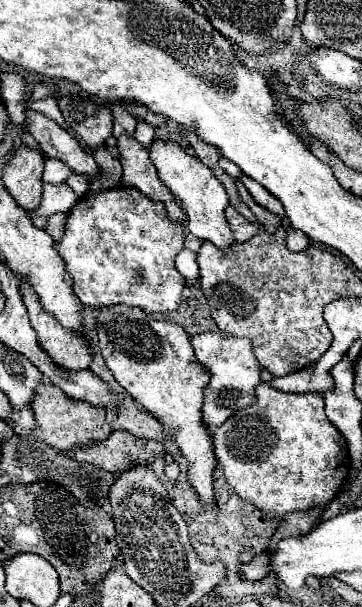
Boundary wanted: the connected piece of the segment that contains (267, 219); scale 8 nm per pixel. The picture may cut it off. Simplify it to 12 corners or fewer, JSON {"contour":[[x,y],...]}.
{"contour":[[236,182],[244,204],[268,234],[280,226],[280,218],[252,200],[242,182]]}

